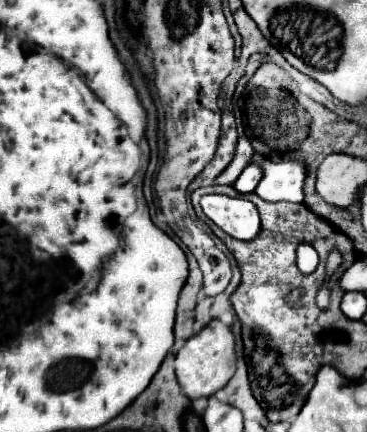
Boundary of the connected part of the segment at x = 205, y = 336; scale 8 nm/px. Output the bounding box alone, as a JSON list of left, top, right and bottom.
[175,319,237,399]

